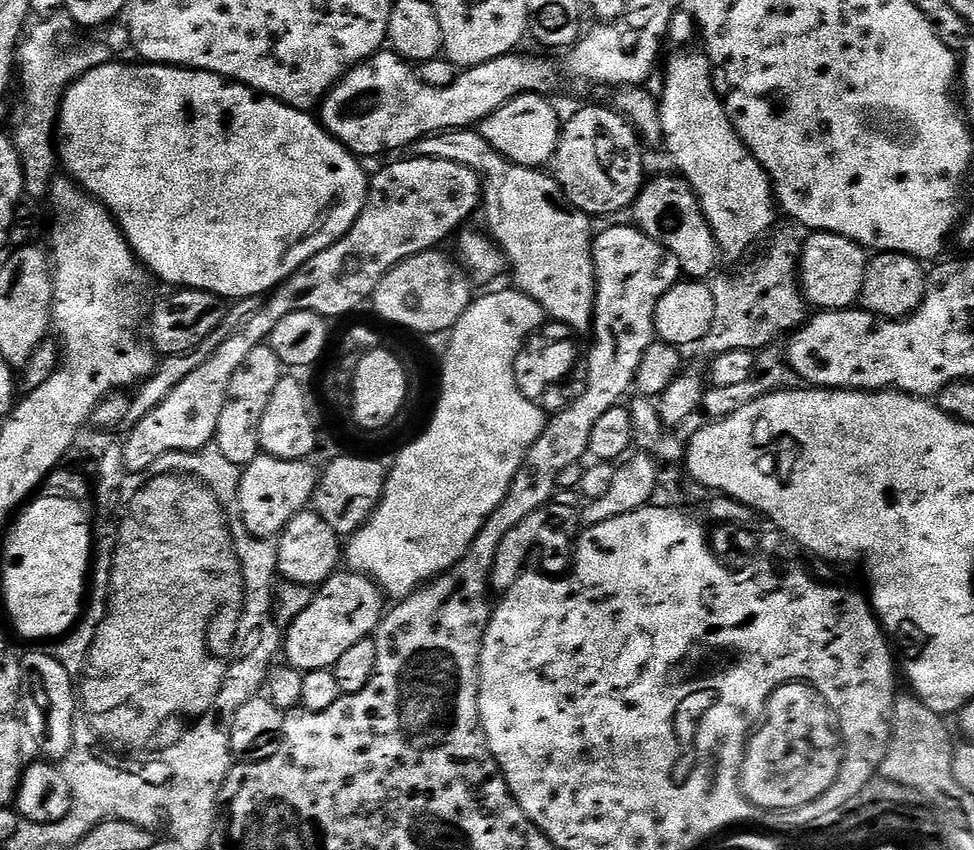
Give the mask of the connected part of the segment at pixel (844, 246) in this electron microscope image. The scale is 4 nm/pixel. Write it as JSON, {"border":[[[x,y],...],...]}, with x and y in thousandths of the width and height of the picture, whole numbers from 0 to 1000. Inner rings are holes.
{"border":[[[834,273],[830,284],[824,284],[821,294],[821,336],[825,340],[825,351],[838,365],[861,367],[876,361],[883,352],[885,332],[893,305],[892,298],[873,280],[855,273]]]}

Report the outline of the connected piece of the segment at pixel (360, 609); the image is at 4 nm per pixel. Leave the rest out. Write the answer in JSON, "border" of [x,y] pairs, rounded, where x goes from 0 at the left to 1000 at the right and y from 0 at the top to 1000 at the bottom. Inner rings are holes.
{"border":[[[346,672],[335,686],[328,688],[322,698],[318,713],[294,739],[290,753],[291,775],[311,792],[332,786],[340,788],[347,774],[351,774],[351,768],[363,760],[363,755],[377,753],[385,745],[396,719],[394,698],[379,678],[371,673]]]}

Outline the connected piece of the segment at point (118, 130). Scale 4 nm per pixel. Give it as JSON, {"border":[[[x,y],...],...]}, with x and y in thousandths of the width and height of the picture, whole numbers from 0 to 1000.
{"border":[[[114,73],[94,81],[67,105],[60,138],[62,166],[56,166],[55,179],[61,196],[66,196],[71,202],[67,204],[83,222],[86,220],[85,225],[100,241],[110,246],[125,276],[131,281],[136,298],[159,328],[161,325],[172,334],[181,334],[177,336],[185,341],[215,344],[234,355],[271,348],[297,329],[308,314],[318,308],[318,304],[322,304],[322,299],[331,299],[331,294],[343,289],[343,285],[351,281],[359,266],[363,266],[368,252],[372,252],[372,242],[378,232],[379,204],[374,201],[374,194],[366,180],[339,159],[319,131],[299,127],[275,113],[268,113],[252,99],[235,96],[219,85],[176,80],[174,75],[121,74]]]}

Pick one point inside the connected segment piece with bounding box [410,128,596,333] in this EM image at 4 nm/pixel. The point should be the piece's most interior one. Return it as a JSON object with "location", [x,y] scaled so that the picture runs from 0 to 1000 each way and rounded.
{"location":[564,287]}

